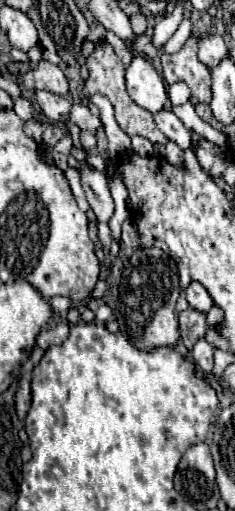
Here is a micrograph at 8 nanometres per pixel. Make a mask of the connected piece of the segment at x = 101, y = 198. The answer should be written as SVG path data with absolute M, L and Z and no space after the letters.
M68 158L68 166L80 168L82 186L84 186L90 208L94 210L98 222L108 222L112 218L112 214L114 214L114 200L112 200L110 190L108 190L106 174L98 172L98 170L90 170L90 168L78 164L76 158Z

